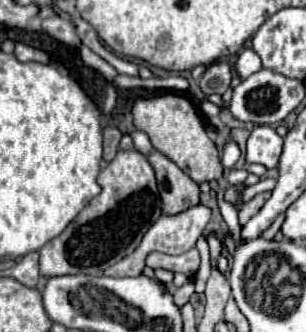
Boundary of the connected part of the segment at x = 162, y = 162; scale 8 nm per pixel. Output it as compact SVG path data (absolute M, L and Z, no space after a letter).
M156 149L150 151L148 161L156 171L164 213L172 215L198 205L198 193L200 193L198 183L192 181L174 161L170 161L164 153Z

